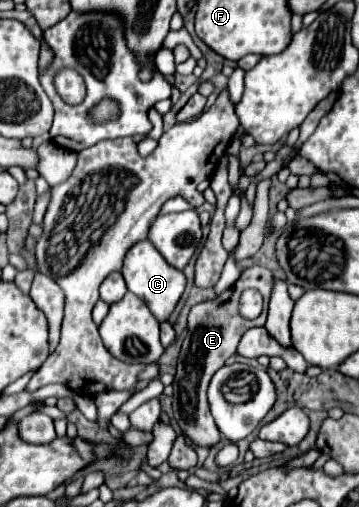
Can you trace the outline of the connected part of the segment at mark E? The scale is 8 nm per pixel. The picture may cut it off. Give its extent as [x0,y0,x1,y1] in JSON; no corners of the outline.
[173,266,273,448]

